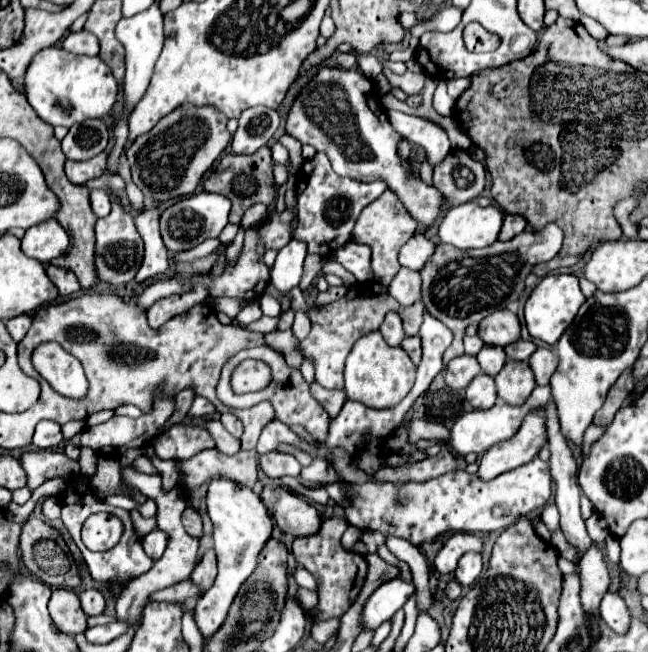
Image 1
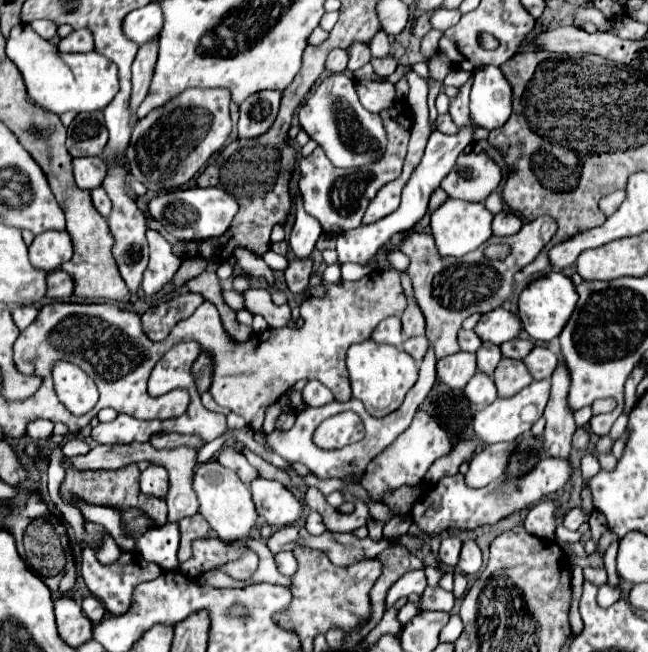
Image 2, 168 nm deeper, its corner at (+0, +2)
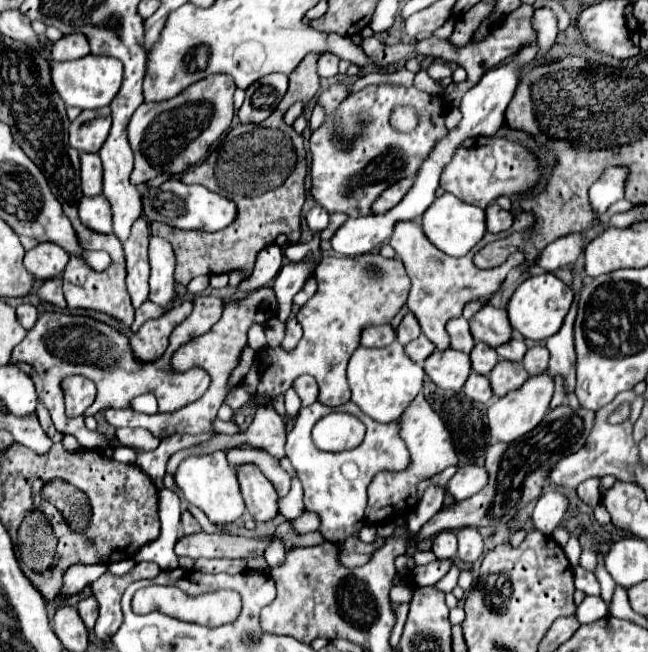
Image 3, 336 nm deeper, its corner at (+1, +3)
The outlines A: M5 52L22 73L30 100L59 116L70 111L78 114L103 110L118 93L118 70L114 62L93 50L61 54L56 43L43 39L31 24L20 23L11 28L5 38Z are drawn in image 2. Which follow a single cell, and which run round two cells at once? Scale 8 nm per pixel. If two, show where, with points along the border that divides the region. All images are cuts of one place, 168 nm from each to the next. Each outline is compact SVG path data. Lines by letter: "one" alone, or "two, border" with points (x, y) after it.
A: one

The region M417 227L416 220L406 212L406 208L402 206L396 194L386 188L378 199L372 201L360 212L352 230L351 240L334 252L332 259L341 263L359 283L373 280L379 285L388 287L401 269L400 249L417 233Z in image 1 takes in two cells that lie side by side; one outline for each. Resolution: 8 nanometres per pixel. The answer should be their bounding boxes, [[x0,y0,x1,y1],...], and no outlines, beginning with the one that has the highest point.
[[351,188,418,287],[333,240,373,283]]

